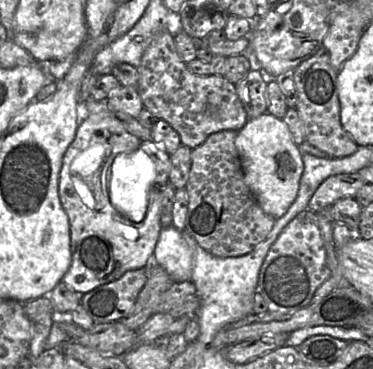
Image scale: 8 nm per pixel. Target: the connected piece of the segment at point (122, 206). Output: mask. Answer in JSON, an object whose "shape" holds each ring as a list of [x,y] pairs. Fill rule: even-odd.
{"shape":[[[140,148],[116,155],[109,187],[112,206],[130,221],[142,222],[147,214],[155,177],[154,162]]]}

